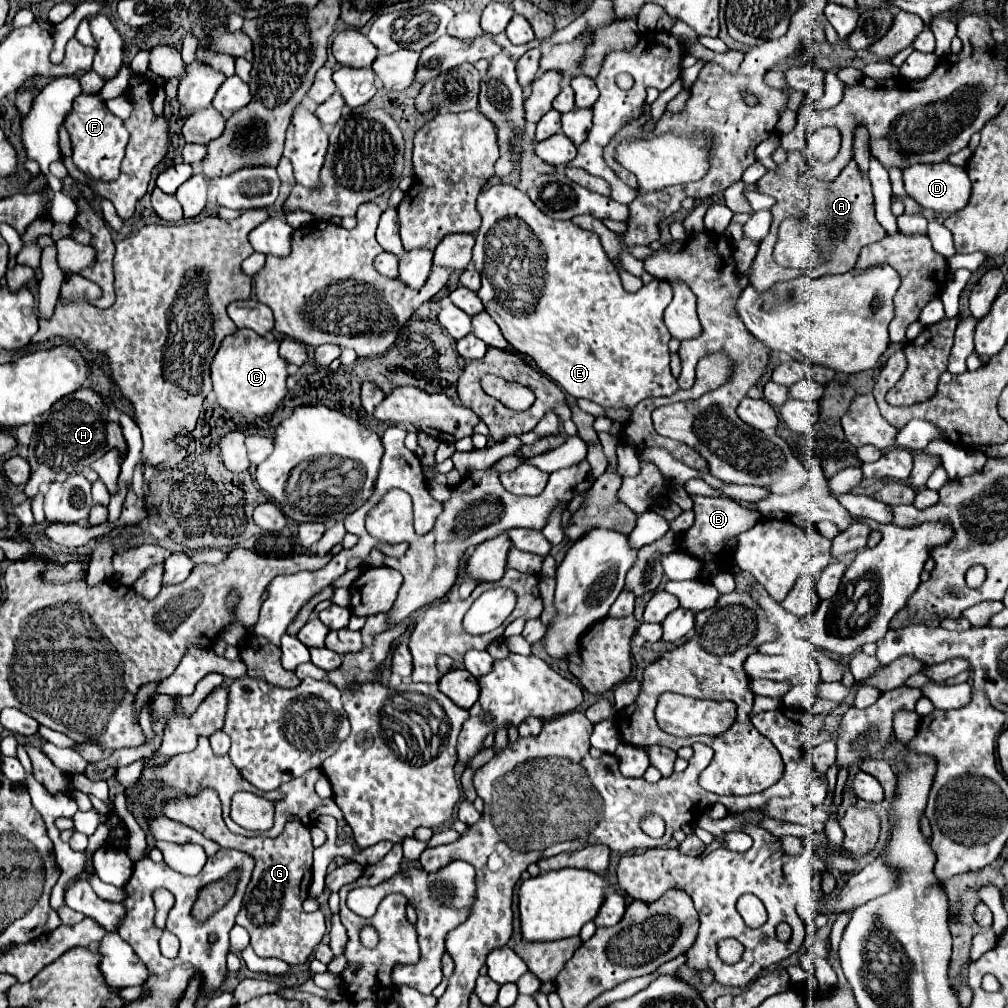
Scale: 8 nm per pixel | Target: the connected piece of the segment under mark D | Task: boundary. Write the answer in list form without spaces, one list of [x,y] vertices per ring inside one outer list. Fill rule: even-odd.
[[[948,161],[944,163],[936,163],[936,165],[910,165],[902,171],[904,175],[904,189],[906,193],[916,199],[922,207],[936,211],[938,215],[952,215],[956,211],[960,211],[962,207],[966,207],[968,199],[970,199],[970,179],[964,167],[952,165]]]

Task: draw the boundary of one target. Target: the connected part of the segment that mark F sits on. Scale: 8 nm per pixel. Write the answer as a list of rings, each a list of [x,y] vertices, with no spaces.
[[[80,93],[72,103],[72,111],[64,119],[64,127],[70,133],[74,165],[92,181],[116,181],[128,143],[128,131],[122,119],[108,111],[104,99],[98,93]]]

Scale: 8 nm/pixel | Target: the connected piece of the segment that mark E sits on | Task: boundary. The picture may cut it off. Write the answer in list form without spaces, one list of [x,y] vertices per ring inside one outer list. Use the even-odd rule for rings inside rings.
[[[500,183],[482,191],[478,197],[478,211],[482,215],[482,225],[472,255],[472,263],[482,275],[478,297],[492,319],[498,321],[504,339],[518,353],[532,357],[538,369],[554,379],[568,395],[576,399],[584,397],[604,409],[634,407],[646,397],[670,396],[679,389],[677,380],[670,373],[670,333],[662,321],[664,309],[672,301],[672,285],[668,281],[652,279],[636,293],[624,291],[620,277],[594,231],[580,229],[572,221],[556,221],[544,215],[530,197],[514,185]],[[568,337],[574,337],[576,341],[568,343]]]

